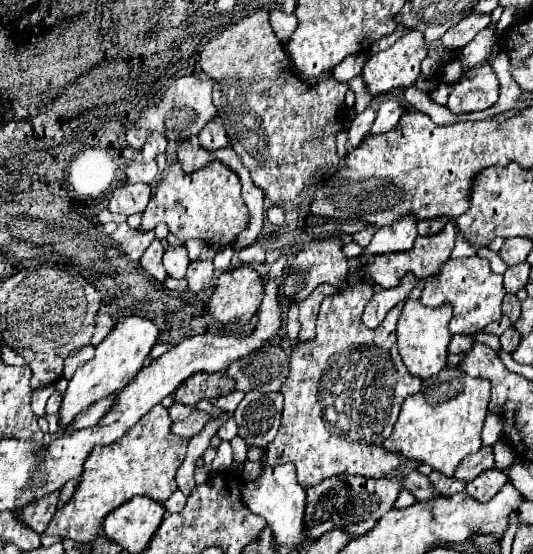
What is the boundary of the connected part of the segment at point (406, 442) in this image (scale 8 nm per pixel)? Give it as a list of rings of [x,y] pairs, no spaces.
[[[446,367],[440,375],[424,379],[420,391],[406,399],[392,435],[384,441],[384,447],[386,451],[426,463],[446,477],[452,477],[458,463],[482,447],[480,433],[488,413],[488,401],[488,381],[468,377],[458,367]]]

